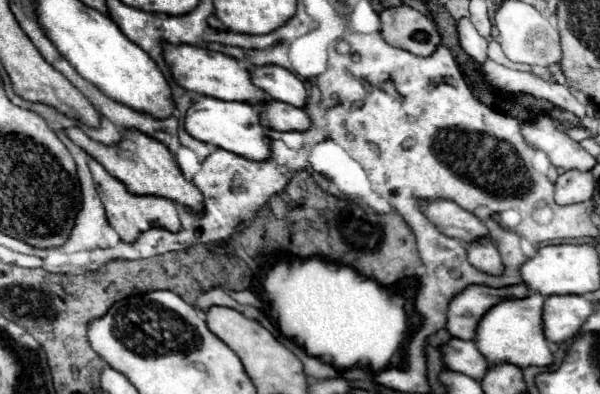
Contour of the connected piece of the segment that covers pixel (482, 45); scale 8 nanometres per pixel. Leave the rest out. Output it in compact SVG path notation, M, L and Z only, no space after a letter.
M462 18L458 22L458 34L460 34L460 44L464 48L464 52L476 62L476 64L484 64L486 62L486 48L488 48L488 40L482 38L476 28L472 26L472 22L468 18Z

